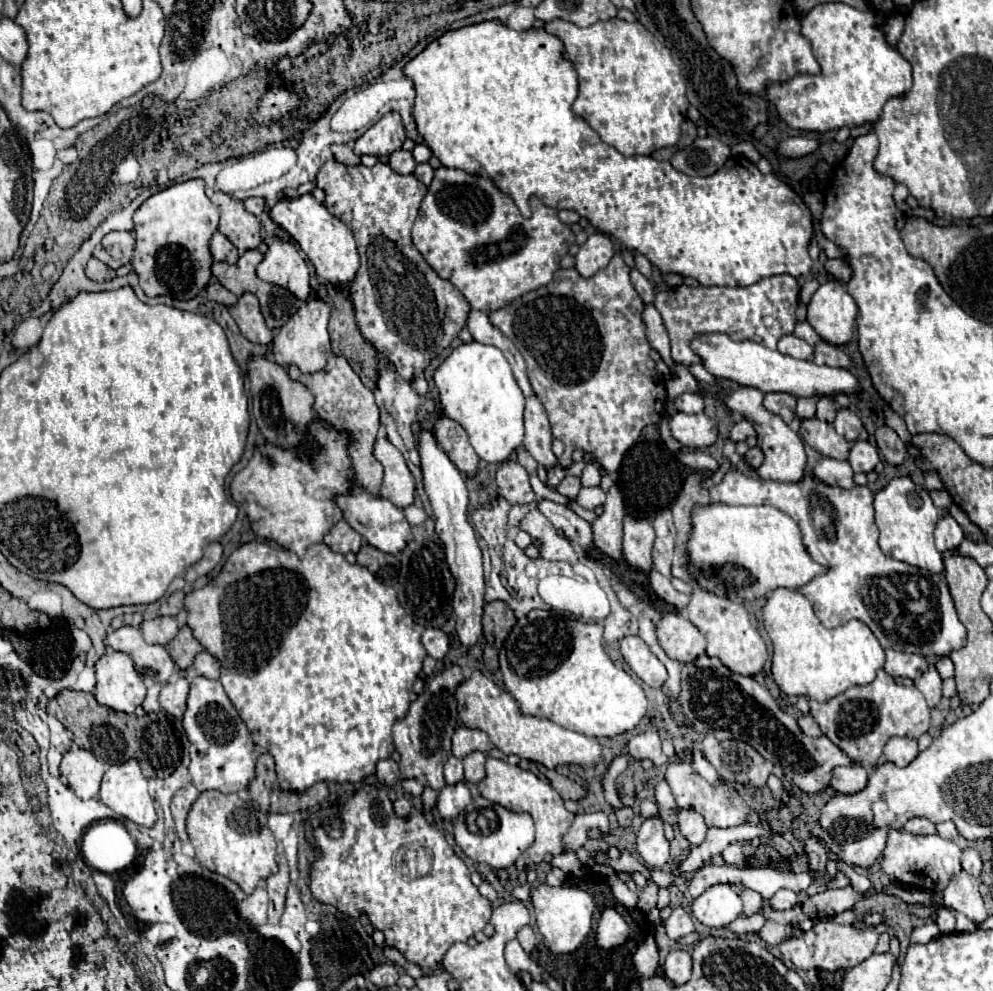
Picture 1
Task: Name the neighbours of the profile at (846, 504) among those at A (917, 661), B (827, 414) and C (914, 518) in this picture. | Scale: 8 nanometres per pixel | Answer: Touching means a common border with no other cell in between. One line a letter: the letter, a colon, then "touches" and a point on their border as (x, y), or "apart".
A: touches (907, 652)
B: apart
C: touches (889, 555)

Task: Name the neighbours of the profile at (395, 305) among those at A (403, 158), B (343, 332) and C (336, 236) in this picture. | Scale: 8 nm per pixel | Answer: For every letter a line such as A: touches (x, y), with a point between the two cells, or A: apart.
A: touches (397, 171)
B: touches (358, 325)
C: touches (352, 234)

